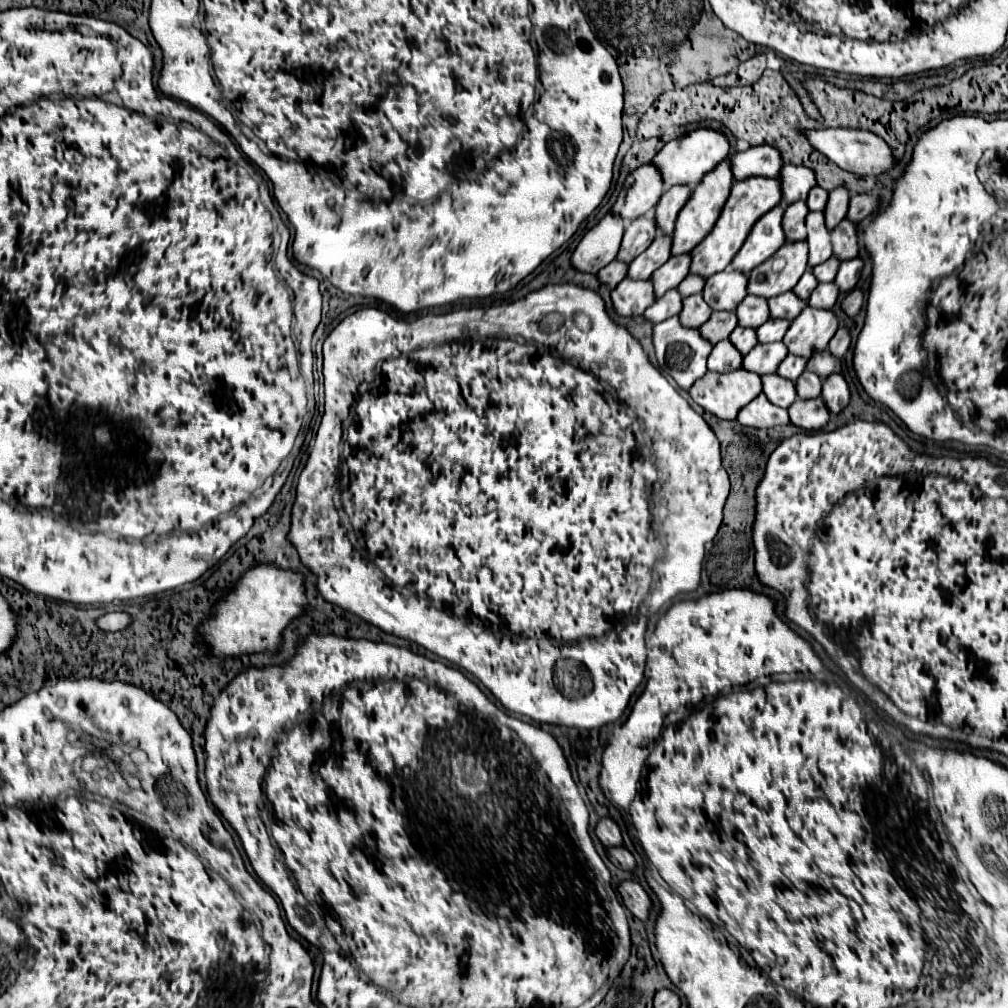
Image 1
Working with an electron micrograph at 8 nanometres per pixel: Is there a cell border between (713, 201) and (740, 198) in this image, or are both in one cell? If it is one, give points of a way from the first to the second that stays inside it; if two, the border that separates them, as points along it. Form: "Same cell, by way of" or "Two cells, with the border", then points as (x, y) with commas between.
Two cells, with the border (691, 254), (691, 251), (711, 233), (713, 227), (717, 224), (723, 207), (725, 207), (726, 198), (729, 198), (730, 190), (736, 181)

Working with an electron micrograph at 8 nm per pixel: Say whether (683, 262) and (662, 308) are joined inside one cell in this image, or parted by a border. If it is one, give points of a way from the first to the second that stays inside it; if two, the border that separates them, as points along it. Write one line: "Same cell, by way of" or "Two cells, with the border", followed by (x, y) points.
Two cells, with the border (656, 298), (663, 297), (663, 295), (665, 295), (665, 293), (667, 293), (669, 289), (677, 288)

